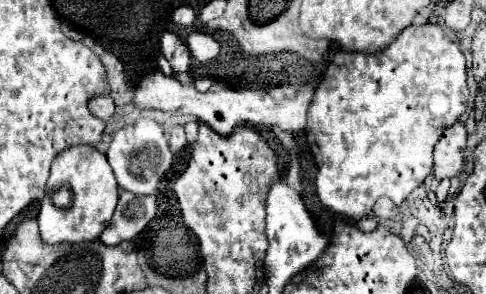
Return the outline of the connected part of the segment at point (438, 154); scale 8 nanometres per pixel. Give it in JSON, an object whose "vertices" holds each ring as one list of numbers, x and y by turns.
{"vertices":[[454,123,444,131,434,149,434,175,438,181,456,177,464,163,466,129,464,123]]}

